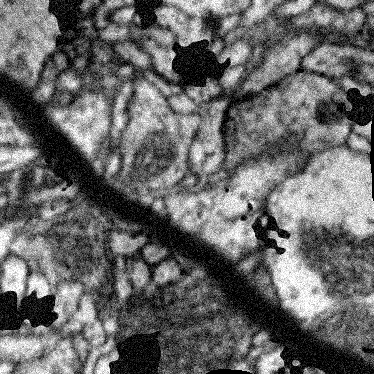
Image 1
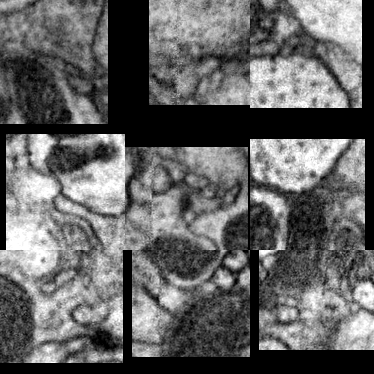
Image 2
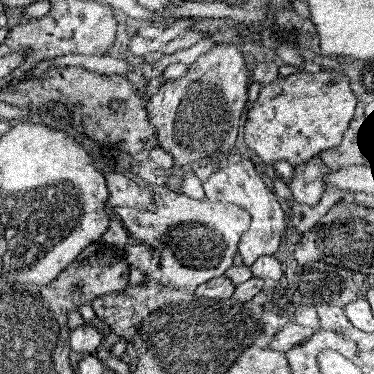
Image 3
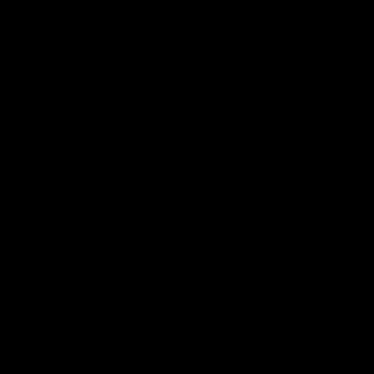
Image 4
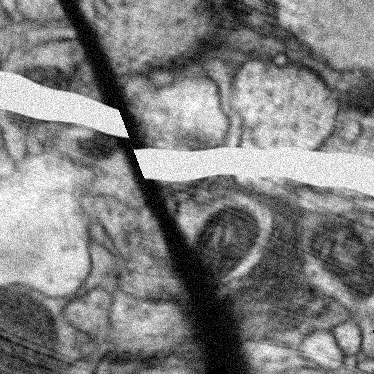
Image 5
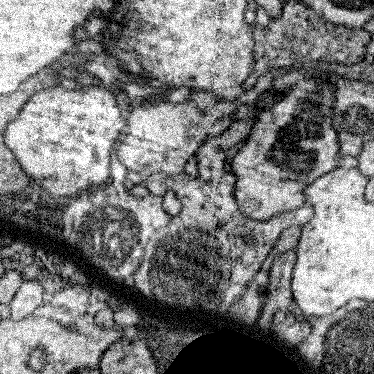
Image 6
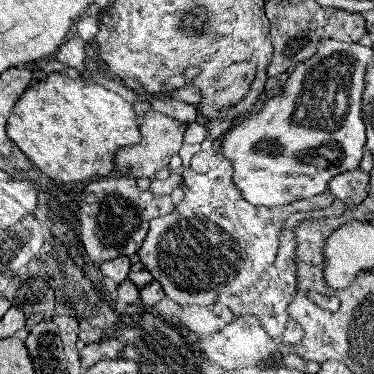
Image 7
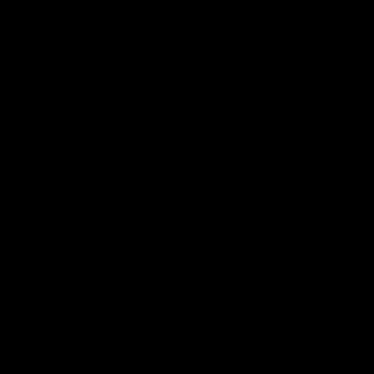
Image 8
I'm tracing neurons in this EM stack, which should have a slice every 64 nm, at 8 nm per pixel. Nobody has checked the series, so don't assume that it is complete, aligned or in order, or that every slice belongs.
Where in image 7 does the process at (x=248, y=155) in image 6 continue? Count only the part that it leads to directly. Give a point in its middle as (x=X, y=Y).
(x=313, y=129)

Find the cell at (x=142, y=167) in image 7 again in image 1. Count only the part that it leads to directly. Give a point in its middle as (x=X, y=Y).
(x=158, y=143)

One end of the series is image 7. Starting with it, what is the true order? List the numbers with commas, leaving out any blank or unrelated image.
7, 2, 6, 5, 1, 3

